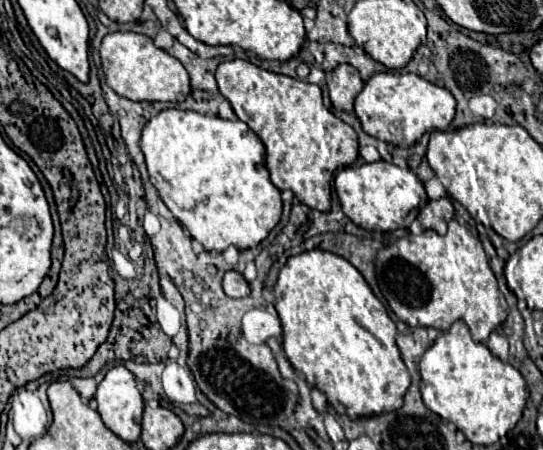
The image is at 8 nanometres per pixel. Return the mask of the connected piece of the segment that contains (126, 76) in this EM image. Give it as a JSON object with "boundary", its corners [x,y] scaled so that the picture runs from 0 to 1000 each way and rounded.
{"boundary":[[[243,69],[199,73],[184,100],[184,127],[199,193],[228,220],[331,229],[350,207],[350,171],[339,144],[302,109],[291,109],[284,91],[262,73]]]}

